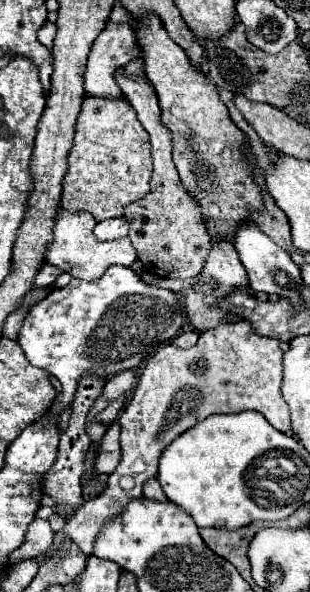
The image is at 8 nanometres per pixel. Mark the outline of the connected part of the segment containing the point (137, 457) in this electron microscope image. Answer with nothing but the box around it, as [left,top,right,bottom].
[38,320,290,562]

